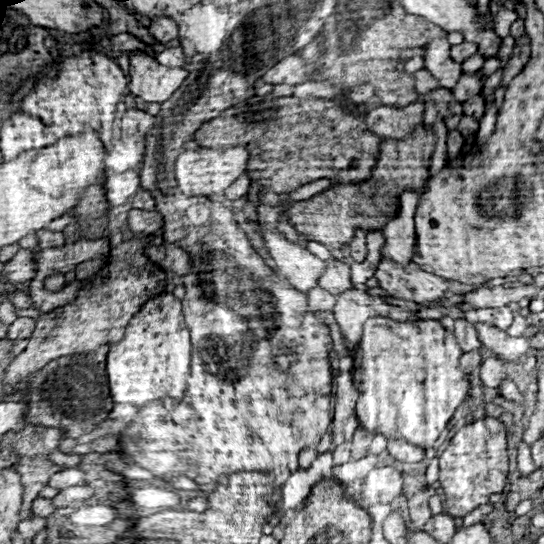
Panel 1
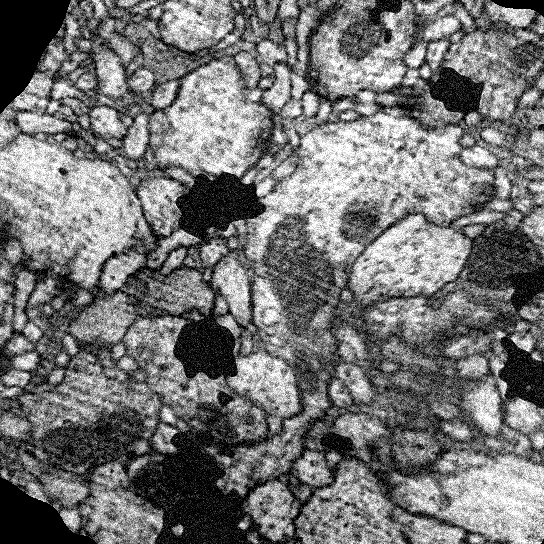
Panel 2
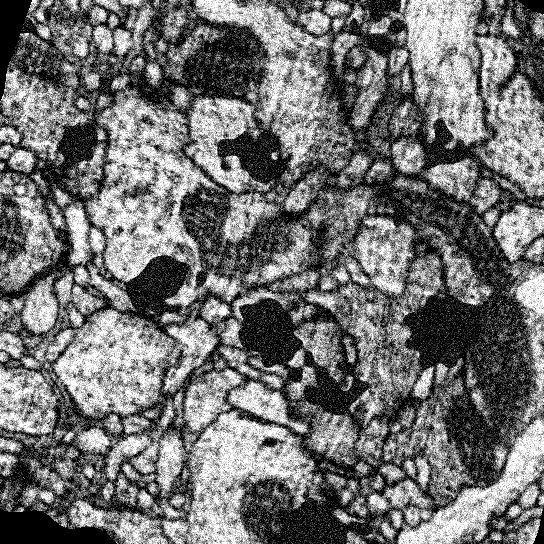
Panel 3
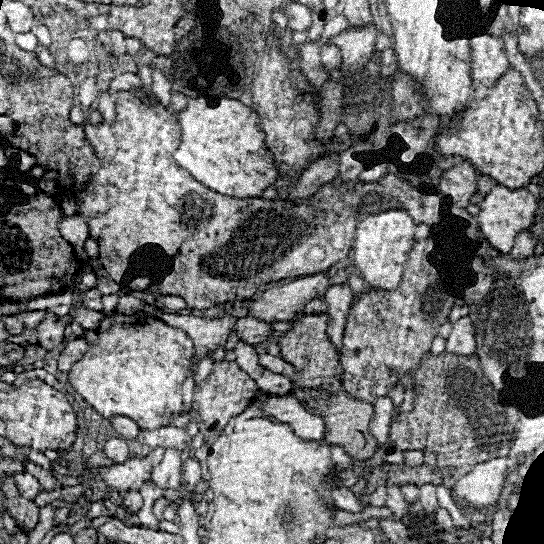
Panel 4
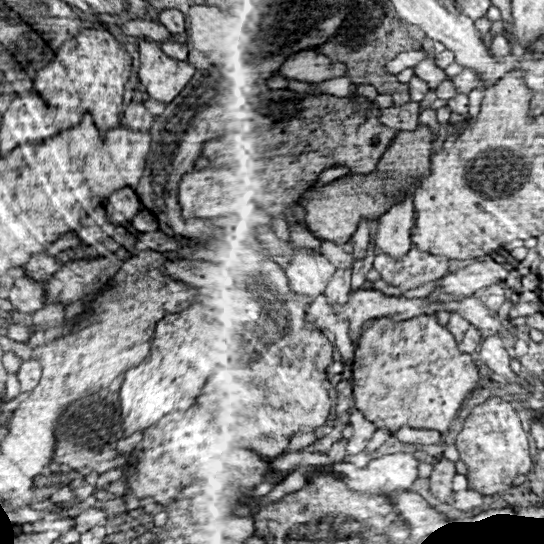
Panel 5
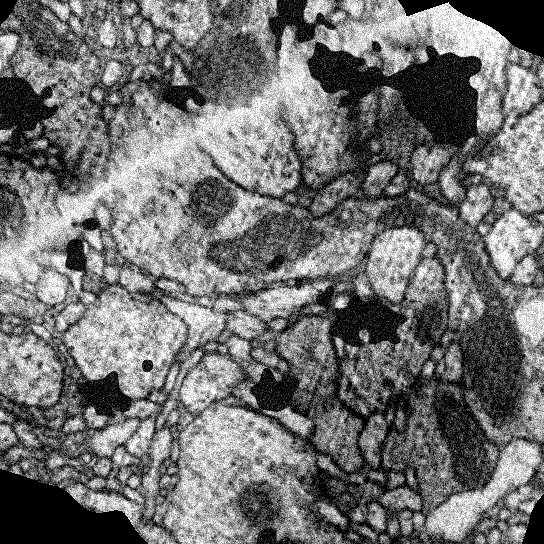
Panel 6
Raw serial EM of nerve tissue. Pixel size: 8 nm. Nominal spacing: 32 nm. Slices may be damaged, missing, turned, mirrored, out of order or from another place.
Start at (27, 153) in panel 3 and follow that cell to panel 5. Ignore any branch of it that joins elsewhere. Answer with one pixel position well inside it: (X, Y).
(240, 529)

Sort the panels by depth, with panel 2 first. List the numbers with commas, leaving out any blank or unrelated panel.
2, 4, 6, 1, 3, 5

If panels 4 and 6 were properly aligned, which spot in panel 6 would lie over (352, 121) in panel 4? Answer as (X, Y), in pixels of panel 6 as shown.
(383, 135)

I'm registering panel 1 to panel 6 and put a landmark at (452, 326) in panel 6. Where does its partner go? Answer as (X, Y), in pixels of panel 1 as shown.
(246, 91)

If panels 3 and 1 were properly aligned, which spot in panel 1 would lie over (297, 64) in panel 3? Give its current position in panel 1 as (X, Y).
(63, 331)

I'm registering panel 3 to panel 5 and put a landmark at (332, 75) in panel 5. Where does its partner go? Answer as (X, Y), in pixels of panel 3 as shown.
(434, 386)

